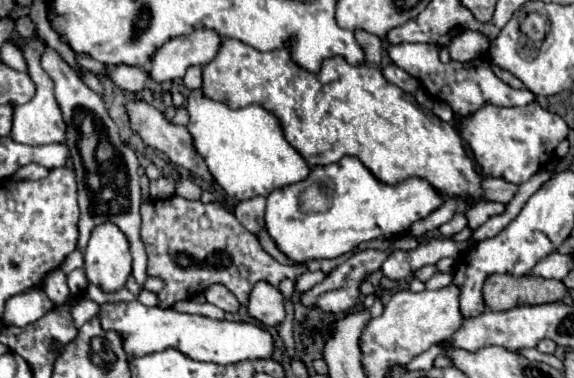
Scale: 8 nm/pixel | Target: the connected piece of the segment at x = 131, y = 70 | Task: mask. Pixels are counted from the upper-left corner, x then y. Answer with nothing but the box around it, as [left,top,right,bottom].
[108,66,150,92]

